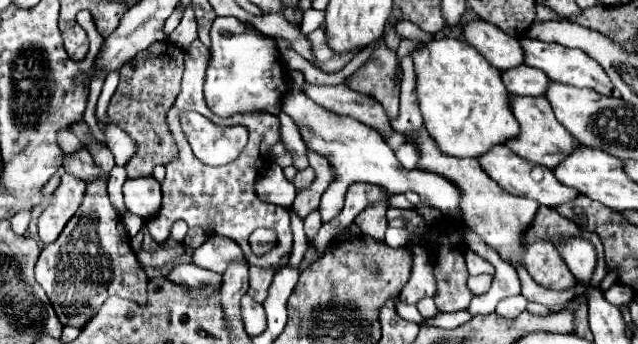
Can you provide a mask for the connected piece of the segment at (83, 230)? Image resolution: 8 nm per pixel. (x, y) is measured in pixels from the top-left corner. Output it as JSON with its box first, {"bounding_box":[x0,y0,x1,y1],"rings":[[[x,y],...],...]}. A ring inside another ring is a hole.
{"bounding_box":[35,178,149,326],"rings":[[[105,178],[87,184],[83,204],[61,238],[41,250],[35,278],[65,326],[85,326],[111,294],[129,294],[129,300],[145,302],[149,278],[137,262],[121,216],[109,202]]]}

